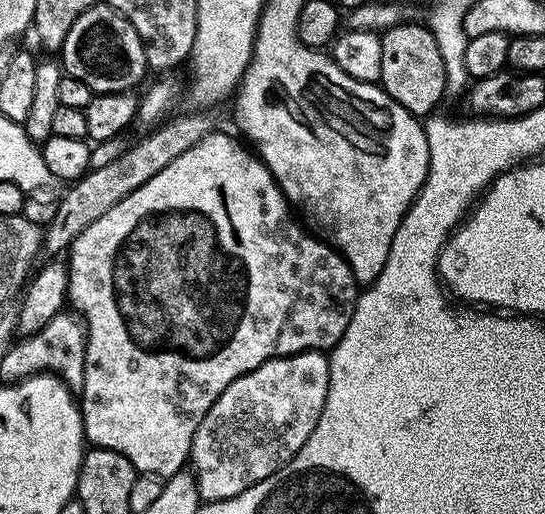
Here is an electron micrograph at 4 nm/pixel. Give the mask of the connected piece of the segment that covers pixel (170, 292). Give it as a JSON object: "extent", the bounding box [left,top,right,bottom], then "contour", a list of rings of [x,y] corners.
{"extent":[68,131,360,479],"contour":[[[211,131],[208,136],[202,137],[196,147],[188,147],[188,151],[172,159],[164,171],[152,175],[144,187],[136,187],[128,199],[120,199],[116,207],[104,211],[104,215],[100,215],[92,227],[88,227],[74,240],[68,253],[68,301],[86,323],[86,366],[80,390],[85,440],[95,449],[107,449],[124,455],[124,459],[128,459],[128,463],[132,463],[139,474],[159,479],[169,479],[183,472],[190,459],[196,427],[200,427],[204,415],[208,415],[208,407],[212,407],[212,403],[224,395],[224,387],[228,387],[228,383],[240,379],[240,375],[260,367],[260,363],[271,361],[274,357],[296,355],[306,349],[329,351],[336,343],[340,343],[344,331],[348,331],[348,323],[354,314],[354,304],[358,302],[360,292],[352,267],[333,244],[327,243],[321,236],[309,237],[294,222],[295,214],[282,188],[261,157],[251,152],[237,136],[229,137],[226,133],[218,132]]]}

